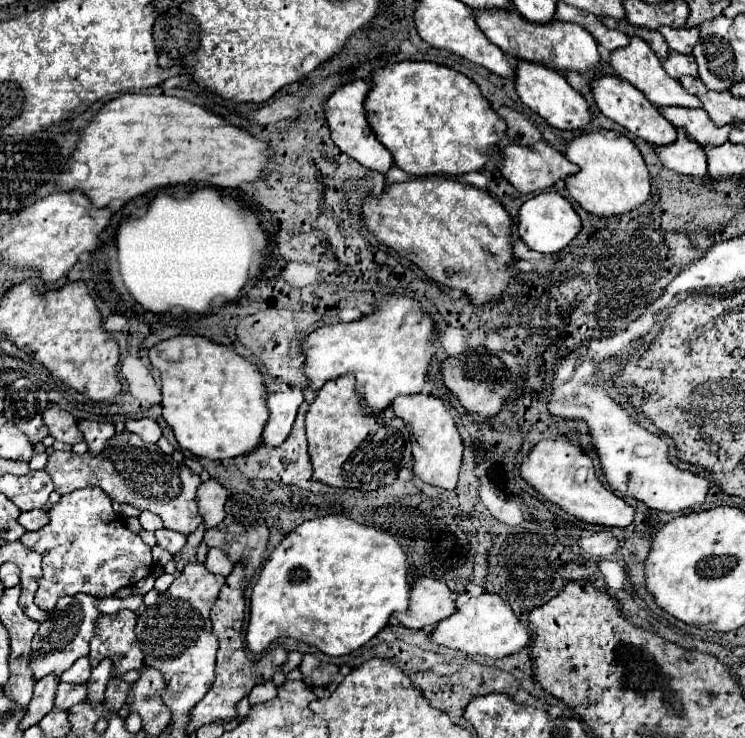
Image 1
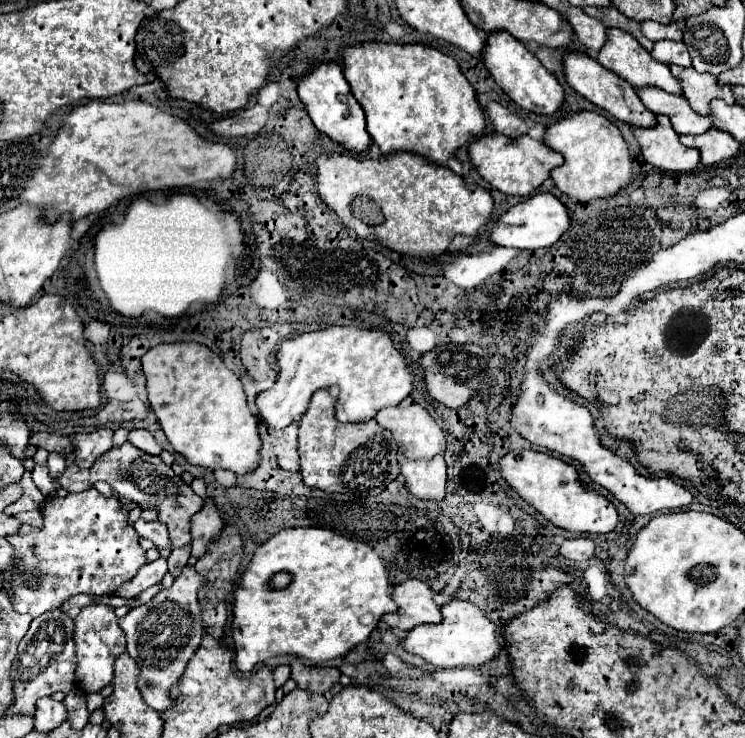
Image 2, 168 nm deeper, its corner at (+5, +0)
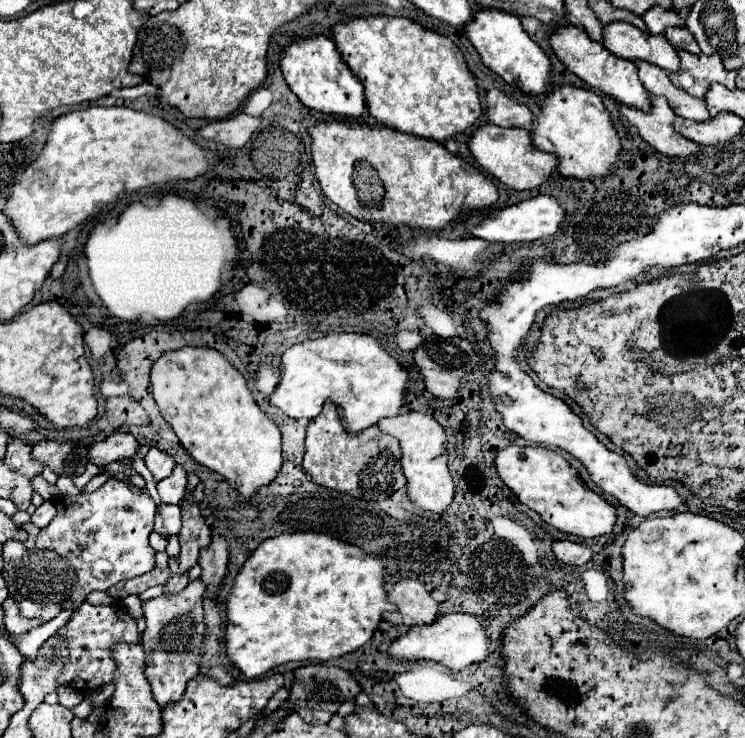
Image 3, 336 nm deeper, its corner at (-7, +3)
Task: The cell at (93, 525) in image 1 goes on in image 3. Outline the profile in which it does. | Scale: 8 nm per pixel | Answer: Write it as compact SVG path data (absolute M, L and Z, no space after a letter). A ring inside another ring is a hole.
M110 476L110 480L96 492L80 492L78 496L64 496L56 500L56 508L58 514L46 528L36 528L32 522L22 526L28 532L26 542L8 540L4 544L2 576L24 618L38 618L48 622L62 610L78 608L90 592L108 590L122 580L136 578L154 568L154 548L150 546L148 536L154 530L156 502L146 490L134 494L128 482Z

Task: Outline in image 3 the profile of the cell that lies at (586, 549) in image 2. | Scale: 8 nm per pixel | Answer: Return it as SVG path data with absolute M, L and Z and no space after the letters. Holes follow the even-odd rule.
M570 540L554 542L552 554L554 554L556 560L560 560L564 564L572 564L572 566L584 566L592 558L592 552L590 552L588 546L578 544L578 542L570 542Z

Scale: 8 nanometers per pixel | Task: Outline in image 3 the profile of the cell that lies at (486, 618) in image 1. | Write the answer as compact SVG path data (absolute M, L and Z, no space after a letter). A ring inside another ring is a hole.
M446 614L428 626L414 626L404 636L396 638L388 648L388 656L396 662L432 660L450 670L464 670L472 662L488 658L488 638L476 616L470 614Z

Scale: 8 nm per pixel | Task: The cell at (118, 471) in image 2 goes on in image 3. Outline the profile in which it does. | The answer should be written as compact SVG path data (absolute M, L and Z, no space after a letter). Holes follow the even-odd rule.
M192 496L182 502L182 530L178 534L180 538L180 556L178 556L178 574L186 574L200 556L202 548L208 548L210 544L210 528L204 522L204 518L200 516L200 508L196 504L192 504Z

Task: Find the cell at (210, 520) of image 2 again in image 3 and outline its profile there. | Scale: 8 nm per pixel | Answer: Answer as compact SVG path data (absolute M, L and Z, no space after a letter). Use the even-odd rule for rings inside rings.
M218 534L212 536L212 544L200 552L198 564L202 568L202 582L206 584L206 594L210 600L216 596L216 588L220 586L224 574L226 574L226 564L228 564L228 544L224 538Z

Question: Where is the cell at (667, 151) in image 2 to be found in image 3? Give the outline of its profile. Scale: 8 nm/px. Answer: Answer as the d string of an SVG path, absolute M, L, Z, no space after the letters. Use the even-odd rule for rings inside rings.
M650 96L650 112L642 112L624 104L618 104L618 110L660 154L688 156L698 152L698 144L674 130L674 112L664 100L664 96Z

